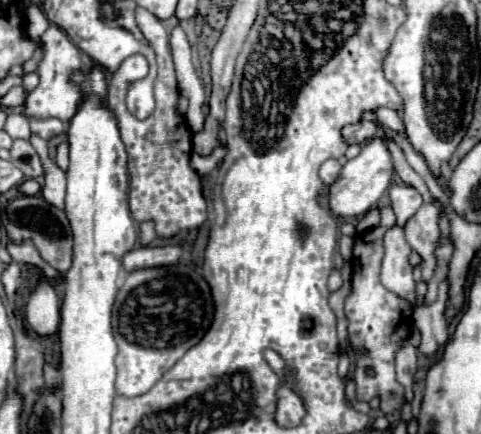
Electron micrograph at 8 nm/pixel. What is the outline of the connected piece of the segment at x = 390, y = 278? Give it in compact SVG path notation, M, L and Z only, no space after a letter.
M394 226L384 236L384 260L382 260L382 272L380 280L382 284L394 292L396 296L404 298L412 306L416 306L416 282L412 278L412 268L408 264L410 246L404 238L404 230Z

